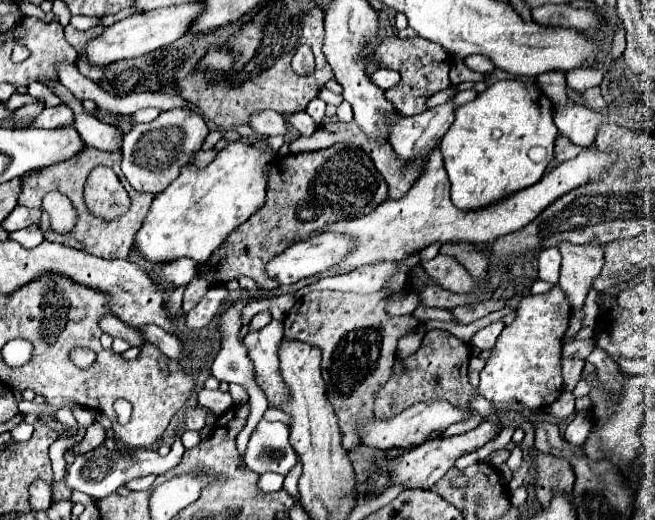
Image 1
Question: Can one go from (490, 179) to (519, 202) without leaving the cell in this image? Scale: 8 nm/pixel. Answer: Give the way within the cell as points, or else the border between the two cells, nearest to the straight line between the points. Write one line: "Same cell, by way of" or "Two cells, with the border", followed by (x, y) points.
Two cells, with the border (466, 211), (477, 211), (478, 209), (494, 206), (496, 203), (510, 198), (514, 193), (535, 185), (546, 173)

